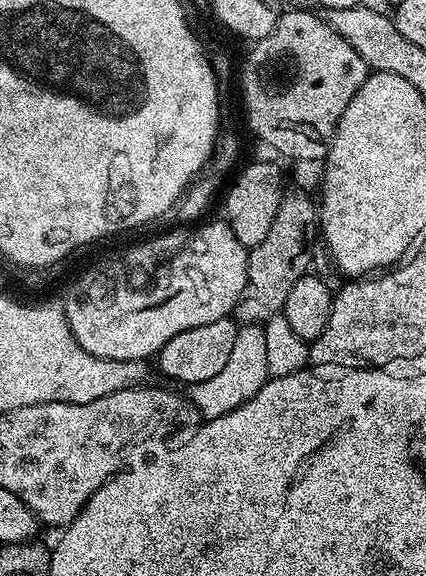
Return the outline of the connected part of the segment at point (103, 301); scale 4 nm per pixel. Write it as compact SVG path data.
M219 219L211 225L199 224L187 237L166 233L150 242L142 241L123 251L111 261L94 265L83 277L74 281L66 293L64 308L68 327L76 335L76 343L100 359L144 361L162 350L168 339L176 339L192 327L227 320L237 310L238 300L248 287L248 249L234 234L234 228Z

